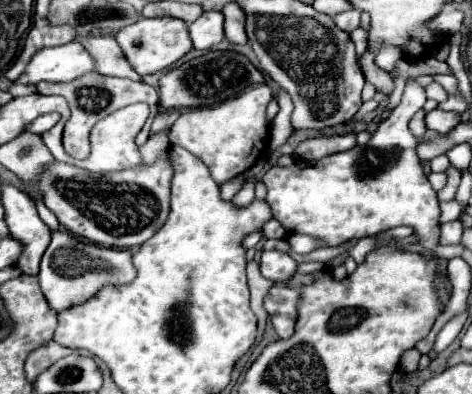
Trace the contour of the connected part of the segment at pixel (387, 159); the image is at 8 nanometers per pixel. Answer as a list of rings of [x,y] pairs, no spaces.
[[[408,83],[400,105],[378,125],[368,145],[356,145],[350,151],[334,153],[318,161],[296,161],[290,167],[272,167],[262,177],[268,189],[266,201],[272,209],[272,217],[280,221],[280,225],[288,233],[309,235],[320,241],[328,241],[327,247],[336,247],[350,239],[378,235],[382,231],[388,231],[400,225],[410,225],[414,227],[416,235],[420,235],[424,257],[432,259],[434,257],[432,249],[438,247],[438,237],[440,237],[440,227],[438,227],[440,207],[438,207],[436,191],[430,187],[430,181],[424,175],[422,163],[416,155],[416,147],[420,141],[408,129],[408,121],[412,119],[416,111],[422,109],[424,103],[426,103],[424,89],[416,83]]]

